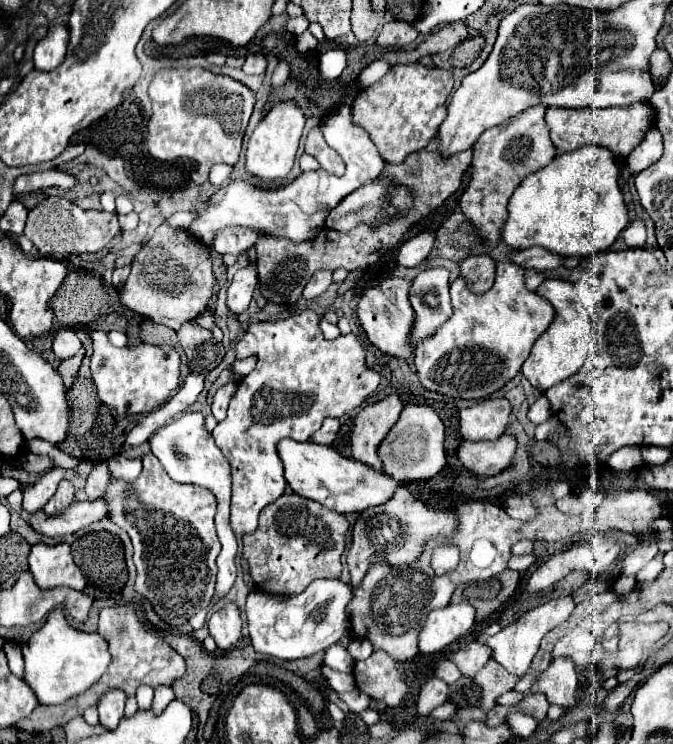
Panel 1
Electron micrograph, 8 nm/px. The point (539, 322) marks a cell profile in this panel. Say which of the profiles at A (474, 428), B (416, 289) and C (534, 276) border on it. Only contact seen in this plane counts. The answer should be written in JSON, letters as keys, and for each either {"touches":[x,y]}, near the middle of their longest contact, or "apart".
{"A":{"touches":[482,398]},"B":{"touches":[444,321]},"C":{"touches":[526,283]}}

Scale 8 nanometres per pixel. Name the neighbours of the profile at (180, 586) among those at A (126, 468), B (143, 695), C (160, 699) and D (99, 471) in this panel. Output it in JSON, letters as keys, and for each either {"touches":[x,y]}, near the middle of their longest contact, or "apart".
{"A":{"touches":[134,479]},"B":"apart","C":"apart","D":{"touches":[105,486]}}

